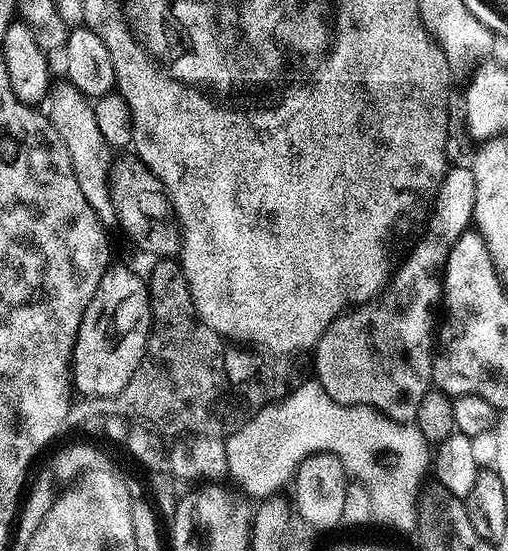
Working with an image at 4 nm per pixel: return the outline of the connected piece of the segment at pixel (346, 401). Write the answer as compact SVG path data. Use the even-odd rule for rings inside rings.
M453 164L445 173L436 192L436 200L426 222L426 228L419 234L415 243L407 250L406 256L397 264L391 281L384 287L379 297L357 305L341 317L336 317L316 344L315 380L324 391L339 405L370 406L391 421L400 424L415 422L418 409L426 394L433 388L432 358L434 356L434 321L432 308L442 301L442 274L448 261L450 247L473 224L474 175L467 164Z

